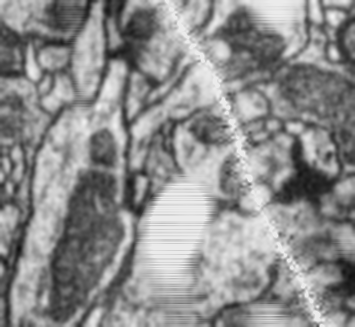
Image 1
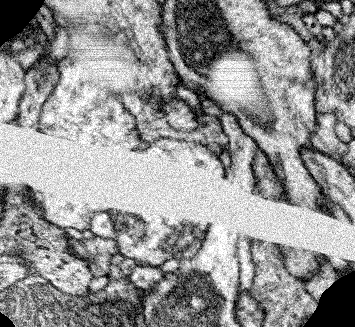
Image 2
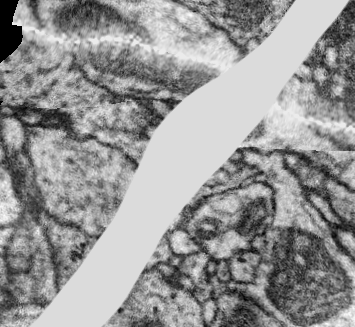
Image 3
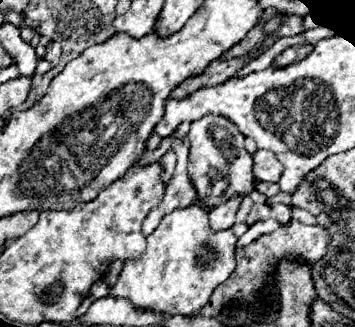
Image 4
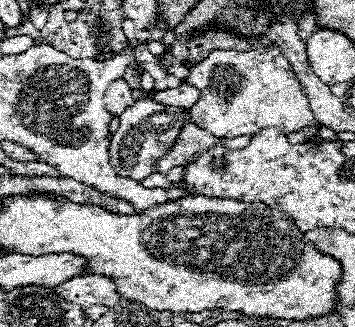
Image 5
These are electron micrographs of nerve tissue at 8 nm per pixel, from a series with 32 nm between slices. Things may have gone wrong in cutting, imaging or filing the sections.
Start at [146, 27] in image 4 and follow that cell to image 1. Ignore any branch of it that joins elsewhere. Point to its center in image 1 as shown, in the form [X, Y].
[64, 92]

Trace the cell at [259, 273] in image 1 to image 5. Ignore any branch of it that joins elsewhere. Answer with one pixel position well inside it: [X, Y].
[240, 91]

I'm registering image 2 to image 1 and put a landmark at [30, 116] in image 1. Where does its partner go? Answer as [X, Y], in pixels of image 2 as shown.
[334, 88]

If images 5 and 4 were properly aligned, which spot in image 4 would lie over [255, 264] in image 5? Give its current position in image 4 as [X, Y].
[51, 153]

